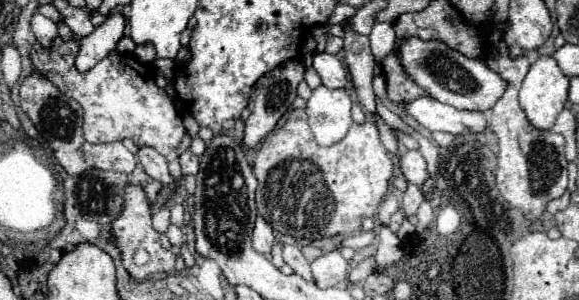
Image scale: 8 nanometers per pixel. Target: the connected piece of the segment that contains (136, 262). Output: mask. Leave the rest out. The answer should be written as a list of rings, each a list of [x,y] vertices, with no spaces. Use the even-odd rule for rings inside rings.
[[[127,187],[125,189],[125,209],[123,213],[113,221],[111,235],[117,241],[117,247],[121,249],[123,265],[135,277],[137,281],[147,279],[151,273],[165,273],[175,269],[175,255],[167,249],[161,247],[159,243],[159,233],[151,225],[151,209],[145,199],[145,193],[141,187]],[[145,251],[145,253],[143,253]]]

